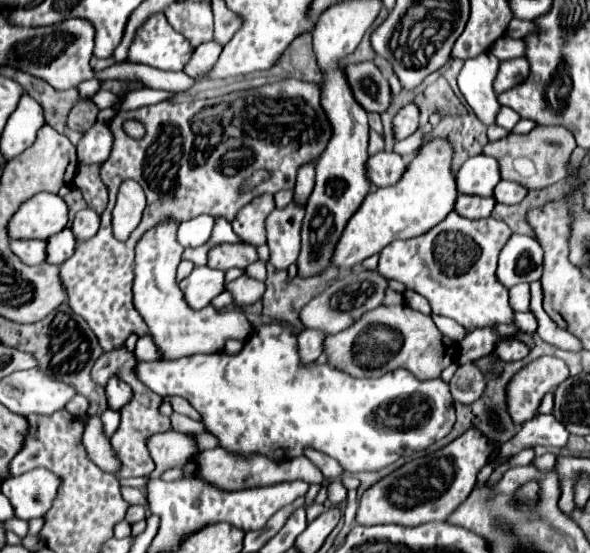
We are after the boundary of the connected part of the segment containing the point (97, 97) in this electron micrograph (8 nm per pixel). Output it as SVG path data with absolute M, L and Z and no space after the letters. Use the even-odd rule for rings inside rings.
M99 90L89 100L101 110L101 108L111 108L117 102L117 96L113 92L109 92L109 90Z

